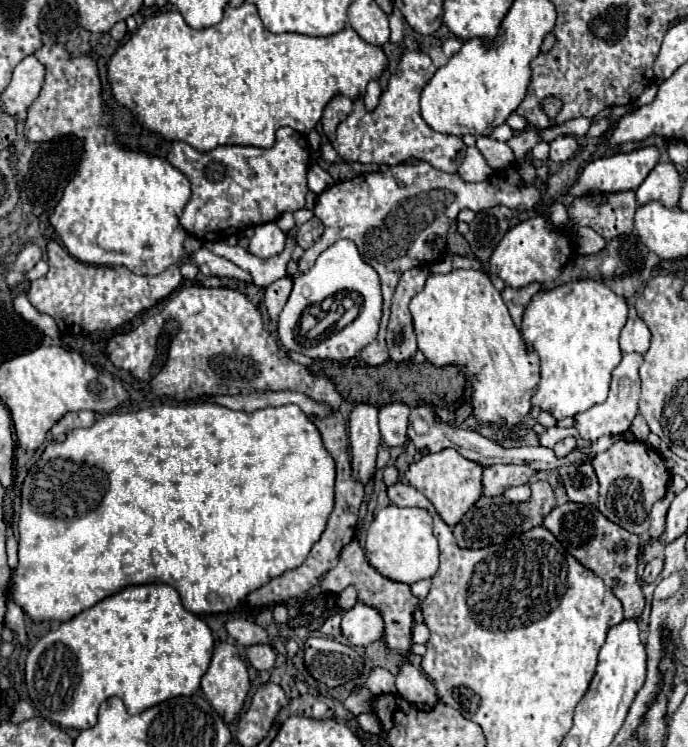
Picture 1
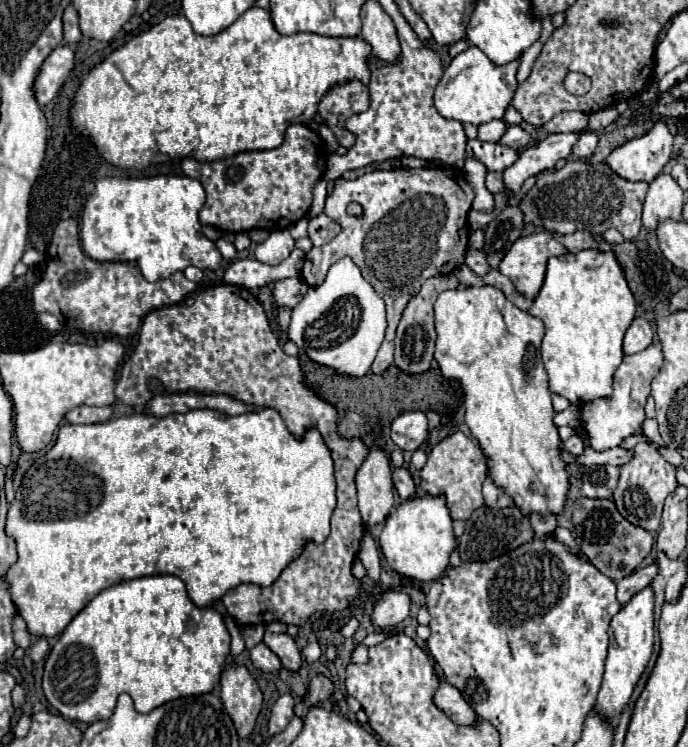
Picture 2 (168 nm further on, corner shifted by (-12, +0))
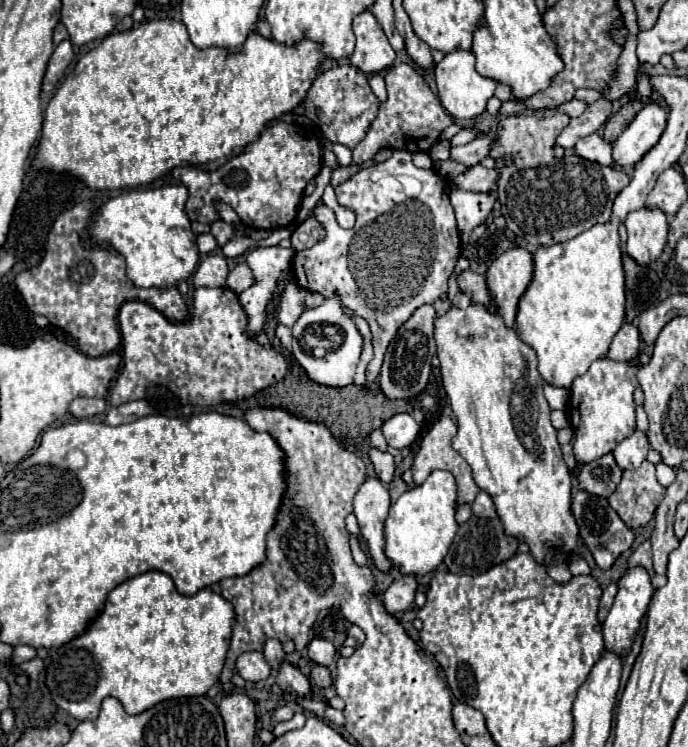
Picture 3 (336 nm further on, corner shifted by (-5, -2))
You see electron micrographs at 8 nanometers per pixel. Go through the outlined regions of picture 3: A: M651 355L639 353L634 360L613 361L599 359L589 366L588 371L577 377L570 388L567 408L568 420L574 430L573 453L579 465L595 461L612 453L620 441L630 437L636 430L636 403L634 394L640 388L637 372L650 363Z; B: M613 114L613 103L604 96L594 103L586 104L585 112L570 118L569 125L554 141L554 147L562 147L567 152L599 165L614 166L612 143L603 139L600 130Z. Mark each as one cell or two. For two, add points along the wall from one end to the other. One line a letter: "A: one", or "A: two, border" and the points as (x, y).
A: one
B: two, border (599, 132), (595, 131), (583, 136), (573, 146), (572, 151)

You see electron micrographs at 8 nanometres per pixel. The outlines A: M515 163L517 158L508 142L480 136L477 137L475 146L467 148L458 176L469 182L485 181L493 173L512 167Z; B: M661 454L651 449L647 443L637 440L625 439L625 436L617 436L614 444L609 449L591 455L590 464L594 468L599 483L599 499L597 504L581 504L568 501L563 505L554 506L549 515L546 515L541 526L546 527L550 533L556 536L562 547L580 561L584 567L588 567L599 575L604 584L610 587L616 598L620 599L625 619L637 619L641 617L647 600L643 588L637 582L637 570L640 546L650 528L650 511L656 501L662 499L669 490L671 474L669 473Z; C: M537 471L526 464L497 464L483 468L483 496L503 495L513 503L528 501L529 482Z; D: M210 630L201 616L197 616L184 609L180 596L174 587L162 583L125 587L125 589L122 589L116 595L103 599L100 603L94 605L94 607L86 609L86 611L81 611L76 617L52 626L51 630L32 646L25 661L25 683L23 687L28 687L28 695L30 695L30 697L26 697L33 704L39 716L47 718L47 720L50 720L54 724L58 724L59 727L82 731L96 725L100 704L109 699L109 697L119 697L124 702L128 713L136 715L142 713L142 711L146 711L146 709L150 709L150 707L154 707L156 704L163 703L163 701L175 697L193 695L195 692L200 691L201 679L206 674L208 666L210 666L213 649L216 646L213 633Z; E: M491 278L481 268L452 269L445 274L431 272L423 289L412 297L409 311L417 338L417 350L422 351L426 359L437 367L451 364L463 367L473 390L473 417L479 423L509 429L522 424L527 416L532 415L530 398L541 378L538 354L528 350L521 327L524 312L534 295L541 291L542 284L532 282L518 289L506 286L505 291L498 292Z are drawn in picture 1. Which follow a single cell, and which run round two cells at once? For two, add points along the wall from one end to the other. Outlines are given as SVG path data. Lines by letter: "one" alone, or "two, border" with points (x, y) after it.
A: two, border (474, 146), (483, 158), (495, 171)
B: two, border (597, 504), (596, 507), (607, 518), (642, 539)
C: two, border (528, 484), (510, 486), (503, 494)
D: one
E: two, border (501, 292), (502, 300), (510, 318), (513, 324), (520, 330)

